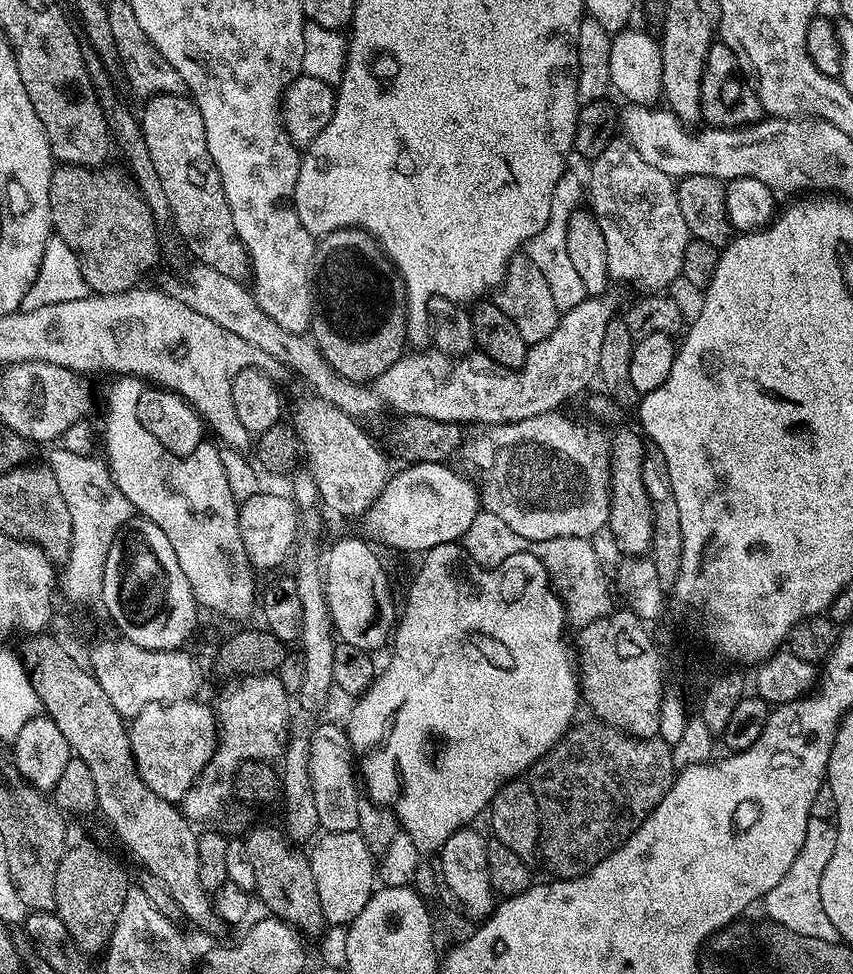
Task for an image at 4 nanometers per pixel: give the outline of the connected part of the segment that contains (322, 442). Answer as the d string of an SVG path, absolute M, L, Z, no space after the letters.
M307 399L297 406L290 420L300 435L312 477L318 482L323 507L340 516L363 517L386 486L390 475L388 460L356 420L325 400Z

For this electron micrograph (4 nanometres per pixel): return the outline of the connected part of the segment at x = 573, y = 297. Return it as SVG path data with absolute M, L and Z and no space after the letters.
M566 170L562 178L558 178L558 186L554 186L554 198L550 198L550 218L546 226L542 226L542 230L538 230L538 234L534 234L534 238L526 245L526 255L530 258L530 262L534 262L534 266L538 266L538 270L542 270L546 282L550 285L554 306L562 314L578 306L578 302L586 298L581 275L574 270L573 263L569 259L569 251L566 250L567 223L581 207L582 197L586 192L586 184L582 176L580 180L579 174L572 171Z

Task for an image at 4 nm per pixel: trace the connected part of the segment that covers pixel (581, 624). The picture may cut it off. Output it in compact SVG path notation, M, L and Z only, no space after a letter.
M480 511L470 524L462 541L462 547L476 564L484 568L496 568L516 553L528 552L540 558L550 569L553 583L565 606L567 623L575 629L584 628L606 617L614 610L608 584L602 574L593 541L582 536L528 540L510 529L496 514Z

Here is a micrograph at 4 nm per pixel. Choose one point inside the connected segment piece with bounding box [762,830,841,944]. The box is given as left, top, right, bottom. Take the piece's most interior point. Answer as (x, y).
(795, 903)

